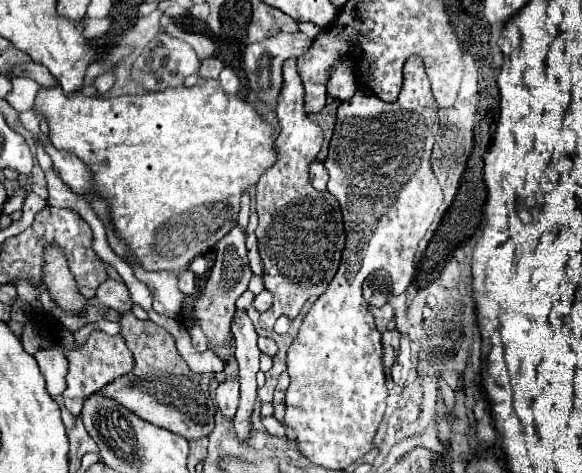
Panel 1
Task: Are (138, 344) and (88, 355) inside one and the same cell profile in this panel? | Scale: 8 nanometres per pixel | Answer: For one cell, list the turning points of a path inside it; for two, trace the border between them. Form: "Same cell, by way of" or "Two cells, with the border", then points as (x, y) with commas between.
Two cells, with the border (100, 392), (103, 386), (128, 374), (128, 371), (131, 371), (134, 366), (133, 353), (129, 350), (128, 344), (121, 336)

